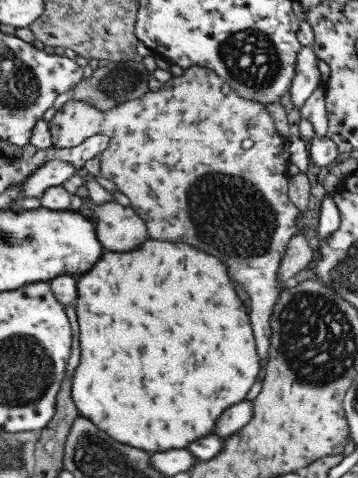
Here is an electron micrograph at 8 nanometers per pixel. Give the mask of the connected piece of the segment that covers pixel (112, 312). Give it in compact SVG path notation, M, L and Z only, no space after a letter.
M147 240L147 244L143 244L143 248L133 250L133 252L125 252L125 254L105 252L105 256L101 256L101 260L87 274L80 276L76 284L77 298L74 302L74 311L77 316L77 324L79 324L79 352L81 354L78 358L79 366L74 368L73 376L71 376L70 397L78 414L90 420L109 438L148 453L187 448L187 444L195 442L201 436L211 434L213 424L223 410L244 400L243 398L255 382L261 364L259 364L259 355L253 346L251 326L249 326L245 308L241 306L239 298L235 296L235 290L225 274L225 266L221 262L217 262L217 258L207 256L187 244Z

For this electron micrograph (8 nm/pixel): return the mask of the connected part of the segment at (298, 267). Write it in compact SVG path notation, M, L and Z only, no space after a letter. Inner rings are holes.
M302 233L295 234L286 245L286 254L281 259L279 270L277 270L277 281L283 288L287 278L295 276L313 259L313 252L307 244Z

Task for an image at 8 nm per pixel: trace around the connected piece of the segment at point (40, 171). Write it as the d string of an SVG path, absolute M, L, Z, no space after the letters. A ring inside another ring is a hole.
M51 159L44 162L34 172L29 174L26 184L21 188L19 196L16 198L35 197L39 198L45 188L61 185L65 180L78 173L69 161L63 159Z

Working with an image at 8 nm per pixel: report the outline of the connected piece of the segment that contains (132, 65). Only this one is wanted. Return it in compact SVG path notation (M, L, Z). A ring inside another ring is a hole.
M132 60L121 62L106 62L104 66L93 70L88 78L81 78L75 86L71 99L81 100L89 106L93 106L99 112L105 112L127 100L141 98L147 89L147 80L152 77L152 72L145 69L143 64Z

